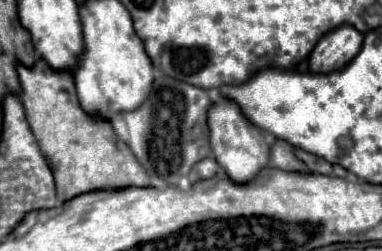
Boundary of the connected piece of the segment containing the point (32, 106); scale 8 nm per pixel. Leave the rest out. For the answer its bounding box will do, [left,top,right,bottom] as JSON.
[17,61,151,201]

